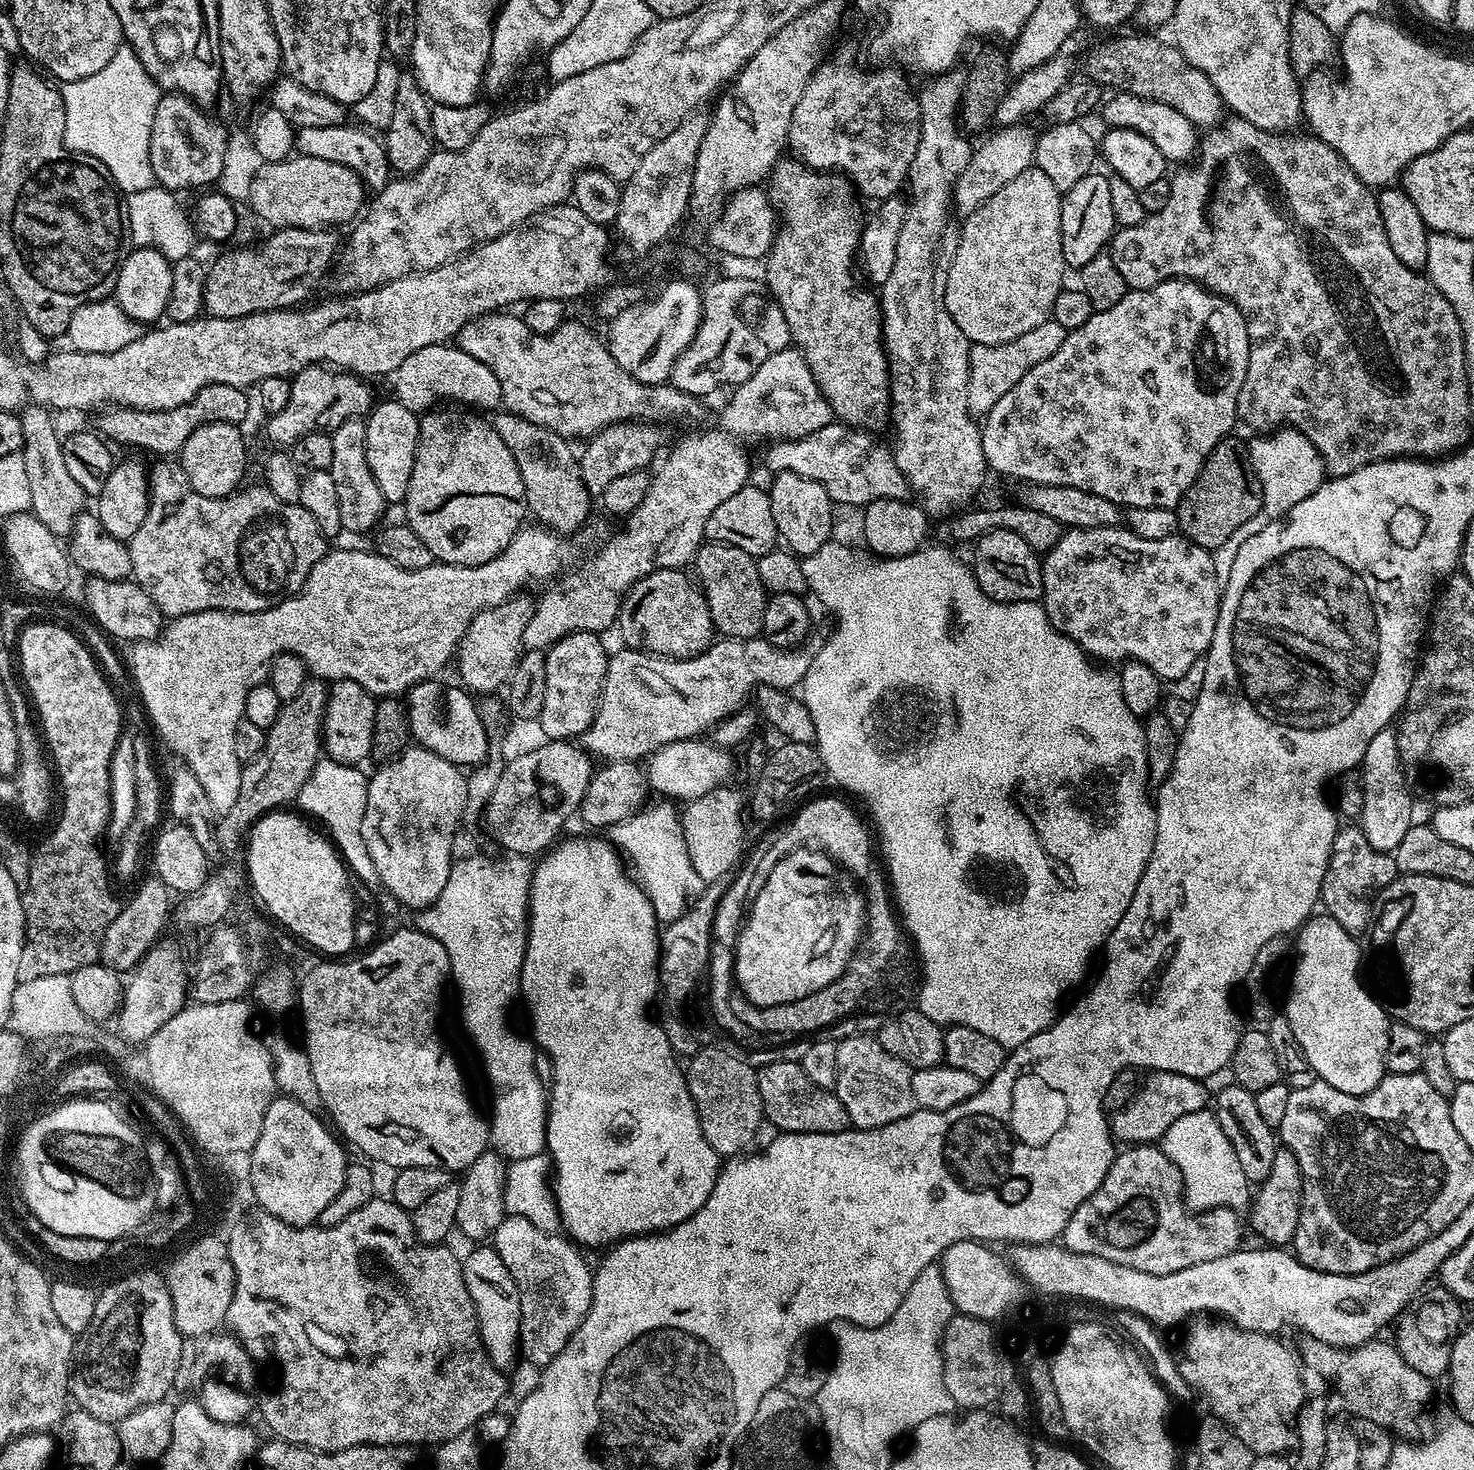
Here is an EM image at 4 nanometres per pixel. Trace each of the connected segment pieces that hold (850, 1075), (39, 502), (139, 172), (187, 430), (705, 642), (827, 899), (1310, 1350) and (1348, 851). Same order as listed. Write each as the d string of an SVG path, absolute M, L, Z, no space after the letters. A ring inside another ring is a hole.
M875 1035L841 1039L836 1046L836 1061L838 1074L834 1091L845 1106L853 1129L881 1128L917 1111L914 1090L911 1089L913 1069L884 1050Z
M29 403L19 413L22 422L24 446L22 455L26 464L27 479L31 489L31 513L50 530L50 534L61 538L71 537L72 527L81 512L85 511L86 494L78 482L66 470L66 458L61 433L56 433L53 413L42 404Z
M121 46L90 78L69 80L60 88L66 106L64 147L69 153L88 157L112 177L121 193L150 190L156 181L150 164L150 130L162 95L161 89L138 62L138 54Z
M211 384L210 386L202 386L202 390L198 390L194 394L194 398L190 398L190 402L182 402L182 406L171 408L170 410L109 407L103 411L105 412L104 414L99 416L98 422L94 426L111 443L115 444L115 442L118 442L124 446L137 445L148 452L157 452L155 454L157 457L172 458L184 447L186 438L190 438L190 434L194 434L194 430L198 430L198 426L206 426L210 422L226 422L227 424L235 424L237 426L243 425L243 420L248 416L248 400L250 404L250 396L245 389L235 388L229 384Z
M663 568L638 583L632 585L620 607L618 629L620 636L625 640L627 647L639 650L654 656L667 656L669 660L688 660L691 656L700 656L714 642L714 627L707 608L704 593L695 583L684 577L683 571L674 568Z
M802 847L774 866L765 886L750 900L736 940L735 983L759 1008L801 1000L846 971L865 932L866 896L861 885L824 851Z
M1305 1335L1298 1347L1298 1359L1309 1373L1317 1372L1336 1383L1338 1391L1344 1395L1353 1417L1370 1418L1378 1426L1400 1438L1412 1438L1419 1430L1420 1415L1432 1400L1433 1381L1418 1374L1402 1358L1395 1343L1377 1338L1361 1344L1358 1348L1335 1348L1320 1342L1313 1336ZM1312 1371L1312 1372L1311 1372Z
M1359 826L1341 827L1334 838L1334 846L1330 850L1330 862L1326 866L1326 874L1322 878L1320 900L1323 911L1342 926L1351 936L1360 938L1369 931L1372 923L1372 903L1376 895L1398 875L1395 855L1379 852L1366 842L1366 834Z

